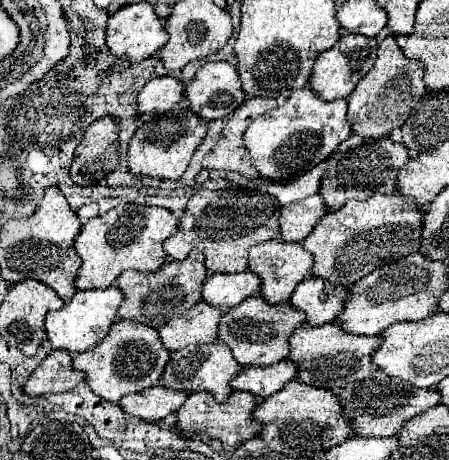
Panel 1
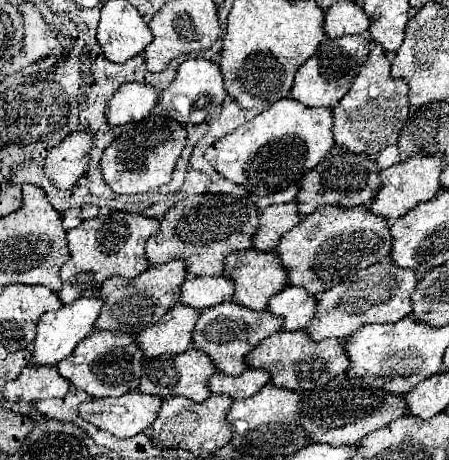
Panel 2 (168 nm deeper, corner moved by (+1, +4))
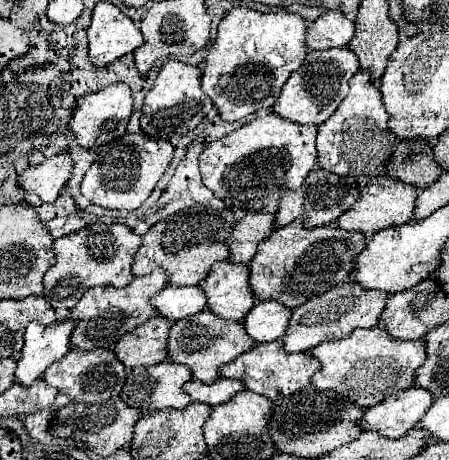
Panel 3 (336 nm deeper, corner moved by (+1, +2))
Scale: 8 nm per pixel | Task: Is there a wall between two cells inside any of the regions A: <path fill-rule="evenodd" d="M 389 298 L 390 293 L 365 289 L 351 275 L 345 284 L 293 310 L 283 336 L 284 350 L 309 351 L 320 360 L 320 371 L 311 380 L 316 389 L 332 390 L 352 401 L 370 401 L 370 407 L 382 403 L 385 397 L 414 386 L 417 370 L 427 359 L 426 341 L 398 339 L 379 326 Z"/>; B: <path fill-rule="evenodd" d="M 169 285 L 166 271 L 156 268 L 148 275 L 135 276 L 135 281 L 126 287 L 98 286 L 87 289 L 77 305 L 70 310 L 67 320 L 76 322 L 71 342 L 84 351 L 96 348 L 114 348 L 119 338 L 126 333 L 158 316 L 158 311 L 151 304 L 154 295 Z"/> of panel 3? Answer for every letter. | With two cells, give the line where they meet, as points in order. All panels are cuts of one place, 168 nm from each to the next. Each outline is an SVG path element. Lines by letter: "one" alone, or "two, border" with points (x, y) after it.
A: two, border (378, 326), (355, 328), (343, 338), (324, 341), (308, 350)
B: one

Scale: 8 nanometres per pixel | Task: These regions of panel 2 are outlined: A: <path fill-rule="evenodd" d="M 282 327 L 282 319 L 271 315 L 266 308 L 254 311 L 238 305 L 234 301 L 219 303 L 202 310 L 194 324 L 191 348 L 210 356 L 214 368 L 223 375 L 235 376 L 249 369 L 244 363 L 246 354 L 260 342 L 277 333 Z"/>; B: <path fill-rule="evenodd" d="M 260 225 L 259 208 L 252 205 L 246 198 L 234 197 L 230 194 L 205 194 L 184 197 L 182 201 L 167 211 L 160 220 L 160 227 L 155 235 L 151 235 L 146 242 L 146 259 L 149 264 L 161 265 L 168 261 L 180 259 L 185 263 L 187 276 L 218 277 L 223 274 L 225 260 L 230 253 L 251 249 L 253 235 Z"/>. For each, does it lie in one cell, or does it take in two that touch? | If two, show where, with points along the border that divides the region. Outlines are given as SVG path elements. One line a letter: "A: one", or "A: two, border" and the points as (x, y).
A: one
B: one

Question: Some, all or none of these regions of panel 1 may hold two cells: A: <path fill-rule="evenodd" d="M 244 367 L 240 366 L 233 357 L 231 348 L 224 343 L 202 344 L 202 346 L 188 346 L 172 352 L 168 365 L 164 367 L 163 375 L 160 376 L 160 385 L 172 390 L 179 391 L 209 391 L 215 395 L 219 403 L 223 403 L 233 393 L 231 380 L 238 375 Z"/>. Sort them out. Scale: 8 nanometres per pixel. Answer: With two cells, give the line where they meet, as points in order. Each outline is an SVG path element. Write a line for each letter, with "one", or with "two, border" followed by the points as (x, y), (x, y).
A: one

